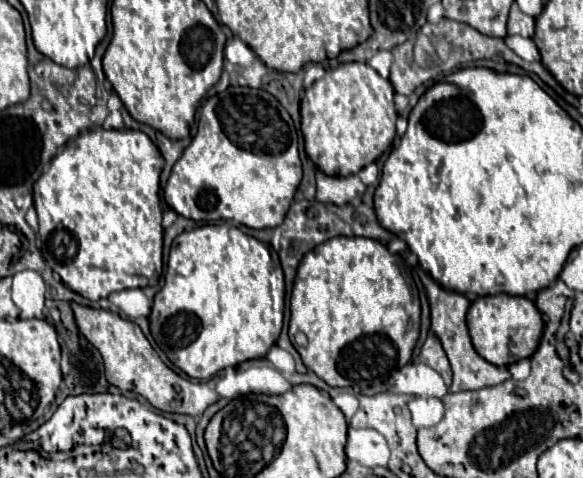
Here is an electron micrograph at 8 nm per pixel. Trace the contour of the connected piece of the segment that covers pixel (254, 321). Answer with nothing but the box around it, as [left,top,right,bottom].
[150,222,286,380]

